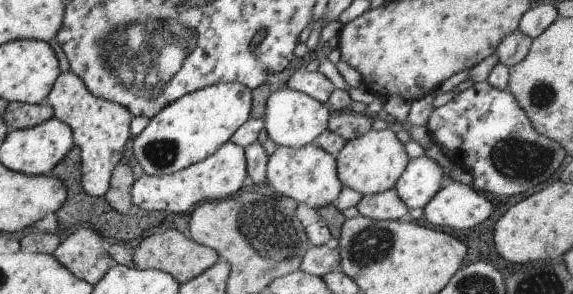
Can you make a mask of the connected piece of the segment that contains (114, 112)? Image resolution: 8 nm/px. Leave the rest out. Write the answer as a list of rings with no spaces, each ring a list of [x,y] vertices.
[[[71,71],[57,75],[45,102],[51,105],[53,117],[71,127],[74,146],[80,150],[80,186],[92,197],[103,197],[112,168],[121,160],[121,151],[129,138],[131,113],[123,105],[93,96]]]

